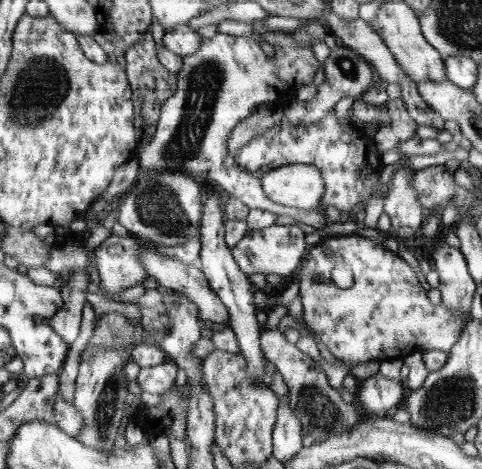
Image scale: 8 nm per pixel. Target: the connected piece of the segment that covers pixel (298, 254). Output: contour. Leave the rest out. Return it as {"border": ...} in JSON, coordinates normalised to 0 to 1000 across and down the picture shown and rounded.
{"border":[[[566,478],[546,488],[517,488],[510,501],[479,531],[479,542],[498,578],[515,591],[531,586],[531,582],[552,588],[602,588],[629,565],[641,533],[631,505],[631,493],[610,478],[602,482]]]}

